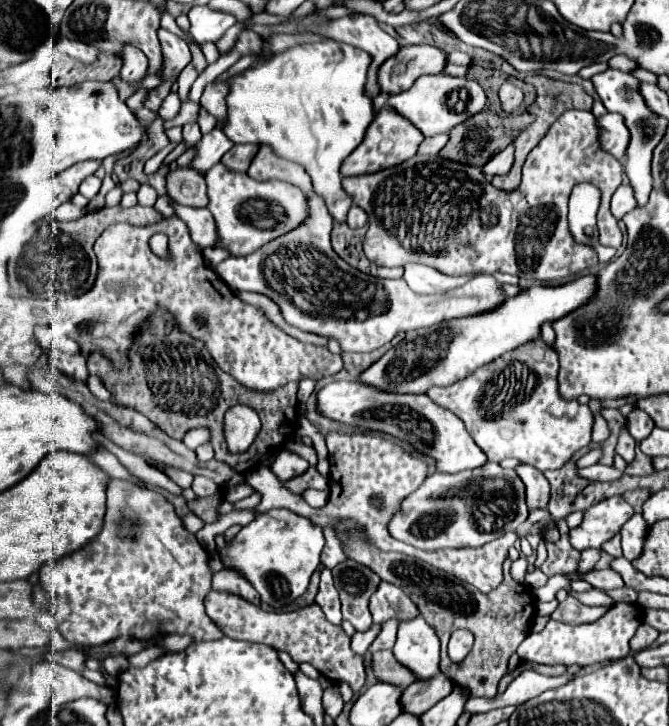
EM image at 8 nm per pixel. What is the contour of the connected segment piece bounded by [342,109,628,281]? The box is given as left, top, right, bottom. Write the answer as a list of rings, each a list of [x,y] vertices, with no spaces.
[[[572,109],[528,153],[522,167],[522,181],[514,191],[494,187],[478,167],[438,155],[414,155],[384,171],[344,177],[342,187],[354,195],[354,203],[368,215],[370,229],[366,233],[364,253],[376,265],[398,267],[422,263],[438,267],[446,275],[502,271],[522,279],[554,281],[596,265],[594,251],[578,247],[570,239],[566,215],[574,185],[586,181],[600,189],[600,243],[614,249],[622,245],[622,231],[610,213],[610,199],[624,181],[620,161],[622,151],[626,151],[626,139],[622,115],[606,113],[598,117],[596,129],[596,117],[592,113]]]

